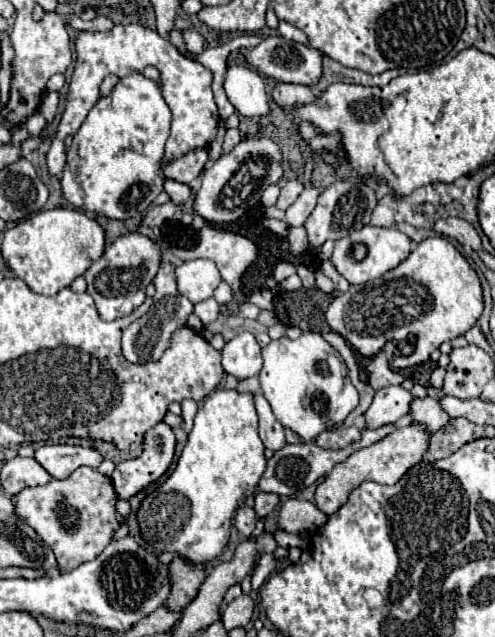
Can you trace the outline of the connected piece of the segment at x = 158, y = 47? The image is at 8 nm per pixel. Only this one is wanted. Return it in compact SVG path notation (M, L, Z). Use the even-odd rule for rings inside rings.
M116 25L112 31L76 33L76 67L72 71L72 79L66 93L66 105L60 115L56 135L52 139L48 151L48 171L52 177L58 177L66 165L66 147L64 139L74 135L80 128L88 111L100 99L100 83L106 75L114 73L118 77L126 77L130 73L142 71L144 67L158 67L160 71L160 91L164 101L172 111L172 131L166 143L166 151L162 157L162 167L180 159L188 151L196 147L210 147L218 131L218 107L212 95L212 73L198 61L182 55L170 41L162 39L154 29L144 25Z

